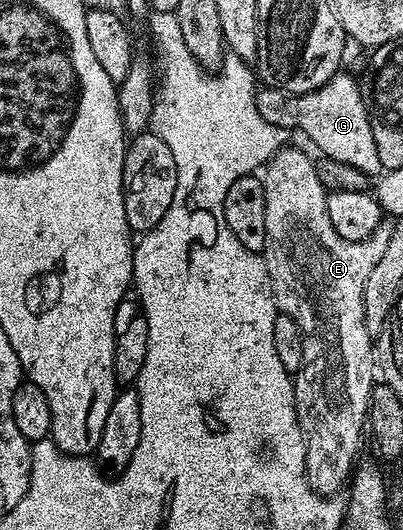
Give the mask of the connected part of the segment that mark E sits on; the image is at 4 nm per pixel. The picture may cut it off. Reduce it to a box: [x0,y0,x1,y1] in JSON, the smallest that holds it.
[261,145,386,497]

